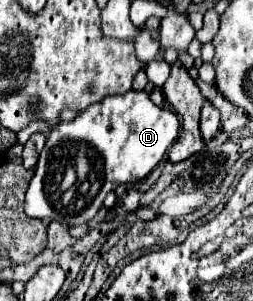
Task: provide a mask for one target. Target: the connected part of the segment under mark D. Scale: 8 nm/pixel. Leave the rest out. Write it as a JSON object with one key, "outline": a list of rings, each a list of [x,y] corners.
{"outline":[[[129,91],[121,97],[105,97],[99,103],[89,105],[73,121],[63,123],[49,133],[25,197],[25,213],[45,223],[59,221],[63,227],[89,223],[103,205],[105,195],[115,191],[119,185],[143,181],[163,159],[167,149],[175,143],[177,135],[179,135],[177,115],[167,107],[157,107],[149,99],[147,91]]]}

